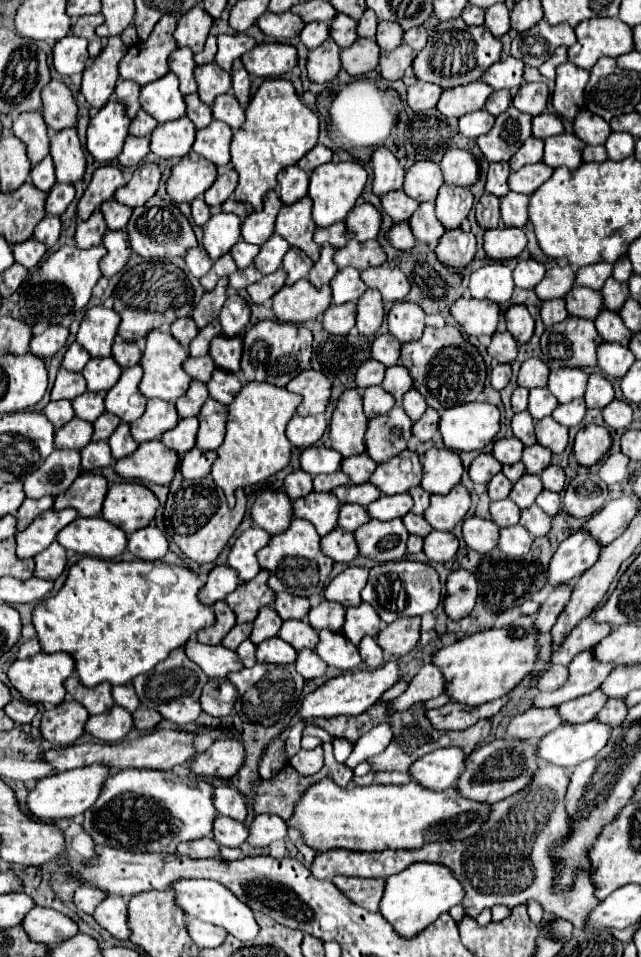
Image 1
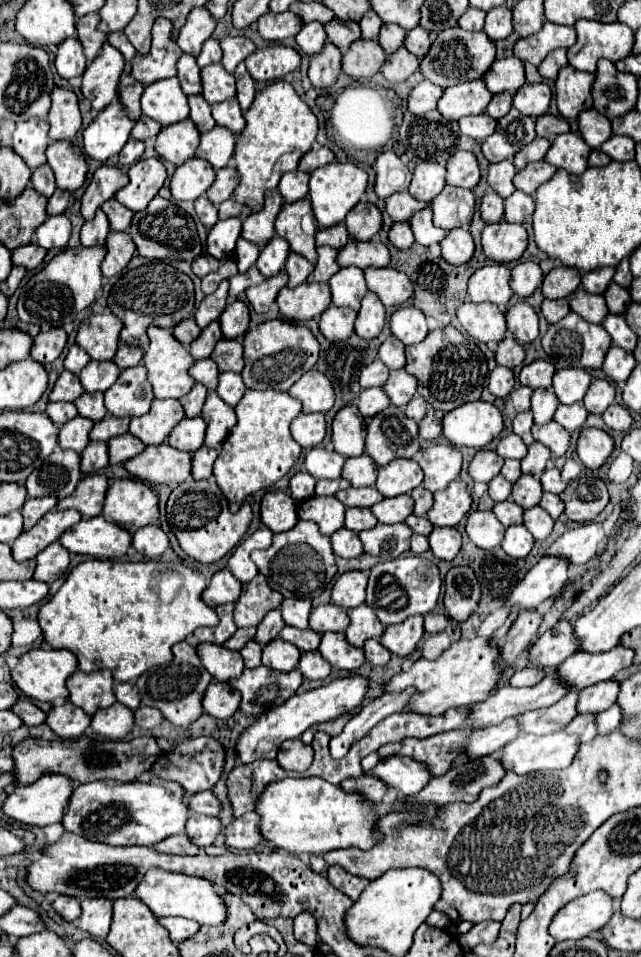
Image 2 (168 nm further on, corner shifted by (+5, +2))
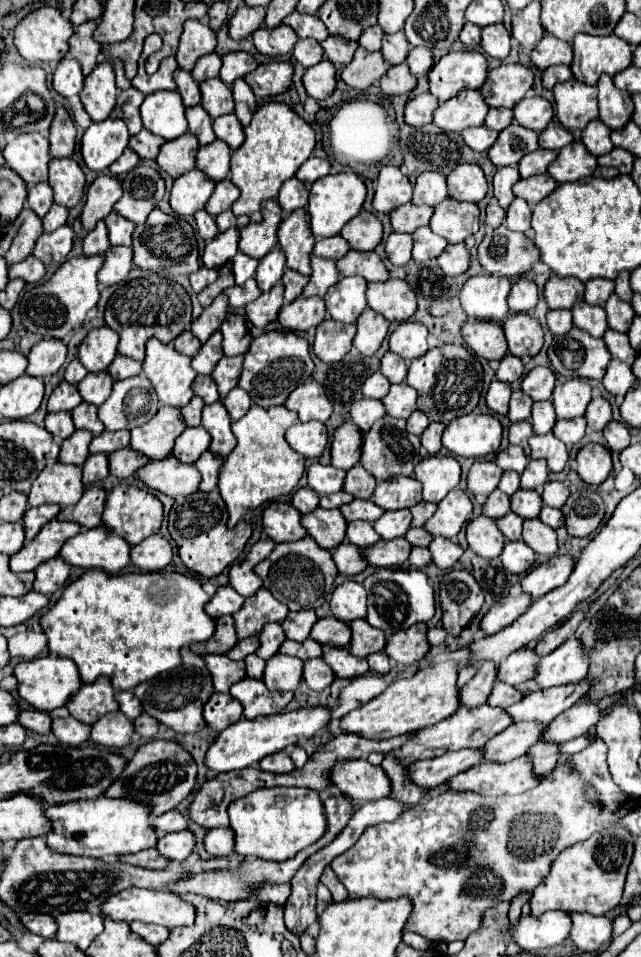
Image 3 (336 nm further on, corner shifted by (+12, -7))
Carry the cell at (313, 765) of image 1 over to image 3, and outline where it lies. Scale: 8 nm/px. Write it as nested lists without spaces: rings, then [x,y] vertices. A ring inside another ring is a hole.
[[[280,750],[280,752],[260,760],[260,768],[274,772],[274,774],[290,774],[294,770],[294,762],[292,762],[292,758],[288,756],[286,750]]]

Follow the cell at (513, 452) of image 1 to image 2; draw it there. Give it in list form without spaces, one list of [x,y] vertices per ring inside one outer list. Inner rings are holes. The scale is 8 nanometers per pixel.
[[[515,433],[503,437],[497,445],[497,453],[503,459],[523,459],[527,455],[527,445],[523,443],[523,439]]]

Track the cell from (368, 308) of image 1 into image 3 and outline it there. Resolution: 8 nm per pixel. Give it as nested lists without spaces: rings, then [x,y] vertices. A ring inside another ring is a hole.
[[[366,308],[360,314],[356,326],[358,332],[354,336],[354,348],[364,356],[372,356],[380,348],[384,336],[388,334],[390,322],[384,316],[376,314],[372,308]]]

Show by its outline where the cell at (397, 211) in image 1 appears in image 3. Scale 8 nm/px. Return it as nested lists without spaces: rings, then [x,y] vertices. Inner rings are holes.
[[[402,204],[390,212],[390,222],[396,232],[414,232],[418,226],[424,226],[430,222],[432,212],[434,208],[430,206]]]

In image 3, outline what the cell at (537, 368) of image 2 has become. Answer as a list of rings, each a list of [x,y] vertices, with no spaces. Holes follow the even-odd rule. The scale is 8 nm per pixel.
[[[536,366],[530,370],[522,382],[520,388],[524,394],[528,394],[532,400],[550,400],[552,388],[554,388],[554,372],[548,366]]]

